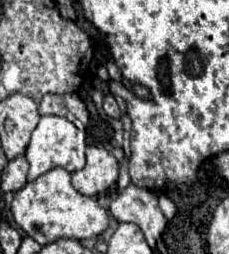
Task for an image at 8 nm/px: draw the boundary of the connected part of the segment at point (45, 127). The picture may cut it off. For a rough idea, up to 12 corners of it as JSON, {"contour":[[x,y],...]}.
{"contour":[[41,116],[25,158],[29,180],[85,166],[86,132]]}

